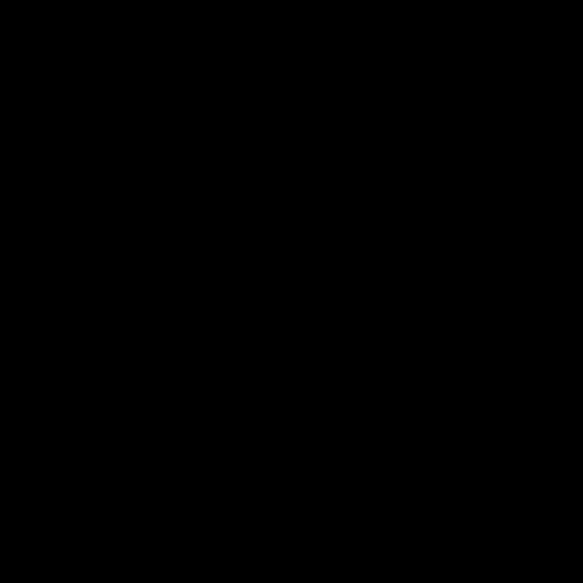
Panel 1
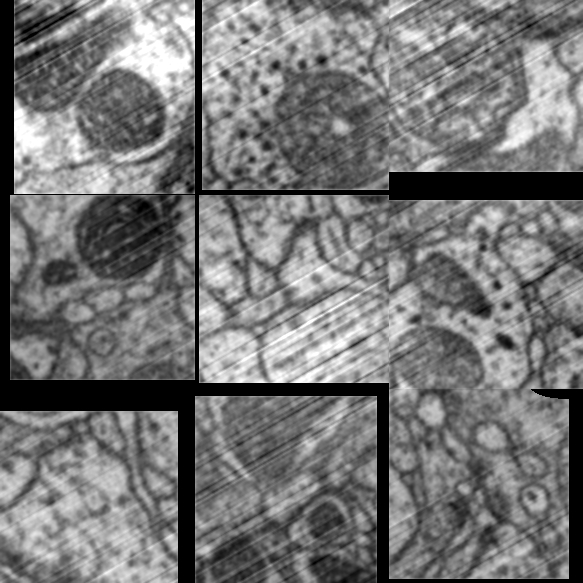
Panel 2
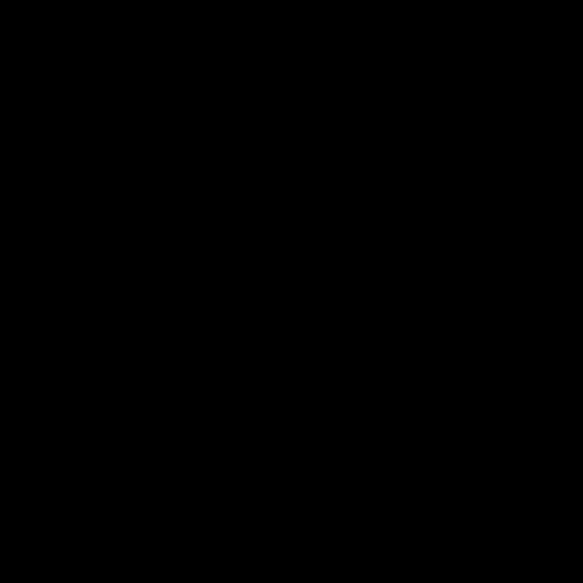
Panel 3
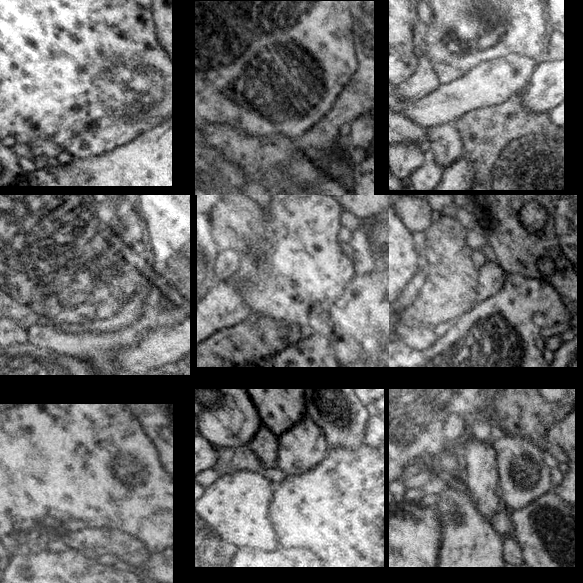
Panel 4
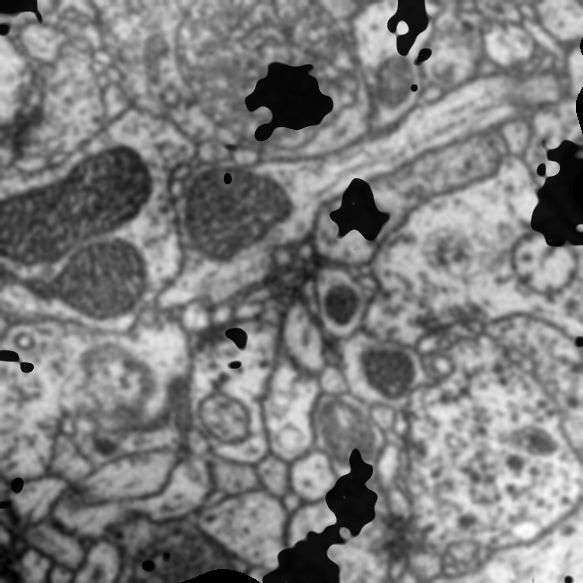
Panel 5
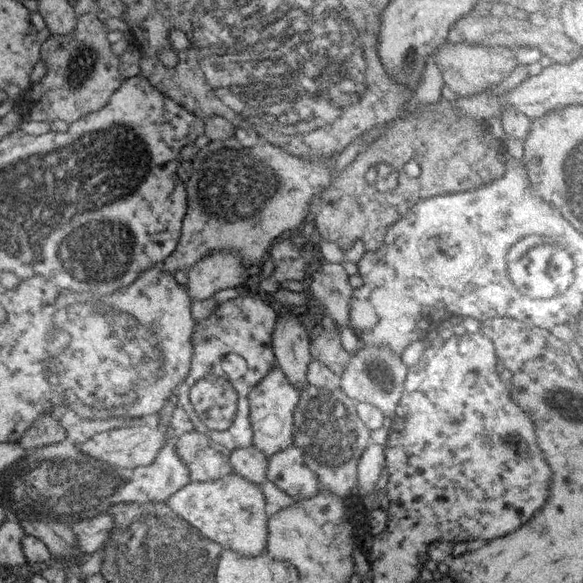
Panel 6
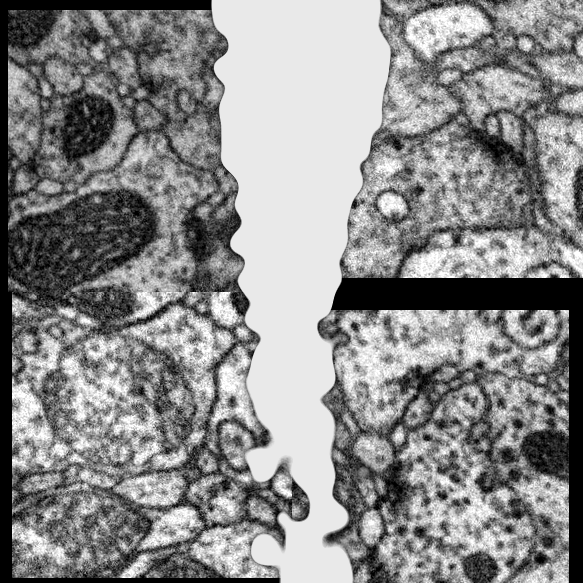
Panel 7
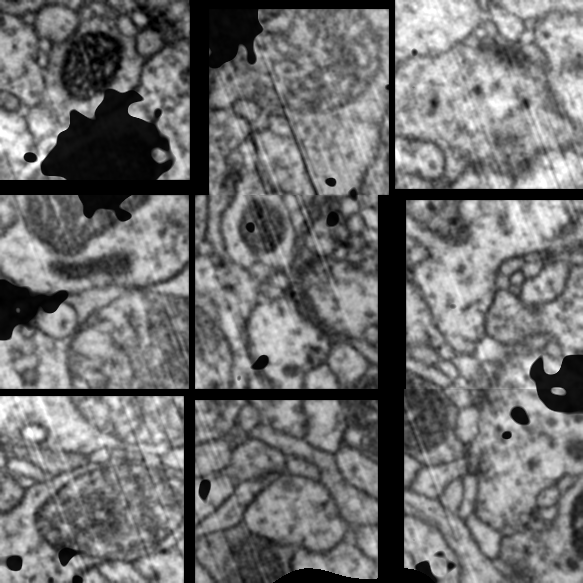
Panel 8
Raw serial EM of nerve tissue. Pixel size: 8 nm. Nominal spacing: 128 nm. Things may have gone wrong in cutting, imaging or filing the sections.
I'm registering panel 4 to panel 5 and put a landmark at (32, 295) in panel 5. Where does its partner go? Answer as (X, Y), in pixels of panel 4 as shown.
(211, 101)

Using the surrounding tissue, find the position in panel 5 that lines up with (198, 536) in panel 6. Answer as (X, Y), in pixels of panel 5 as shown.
(226, 557)

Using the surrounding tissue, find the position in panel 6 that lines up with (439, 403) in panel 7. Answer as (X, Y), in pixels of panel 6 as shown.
(449, 347)

